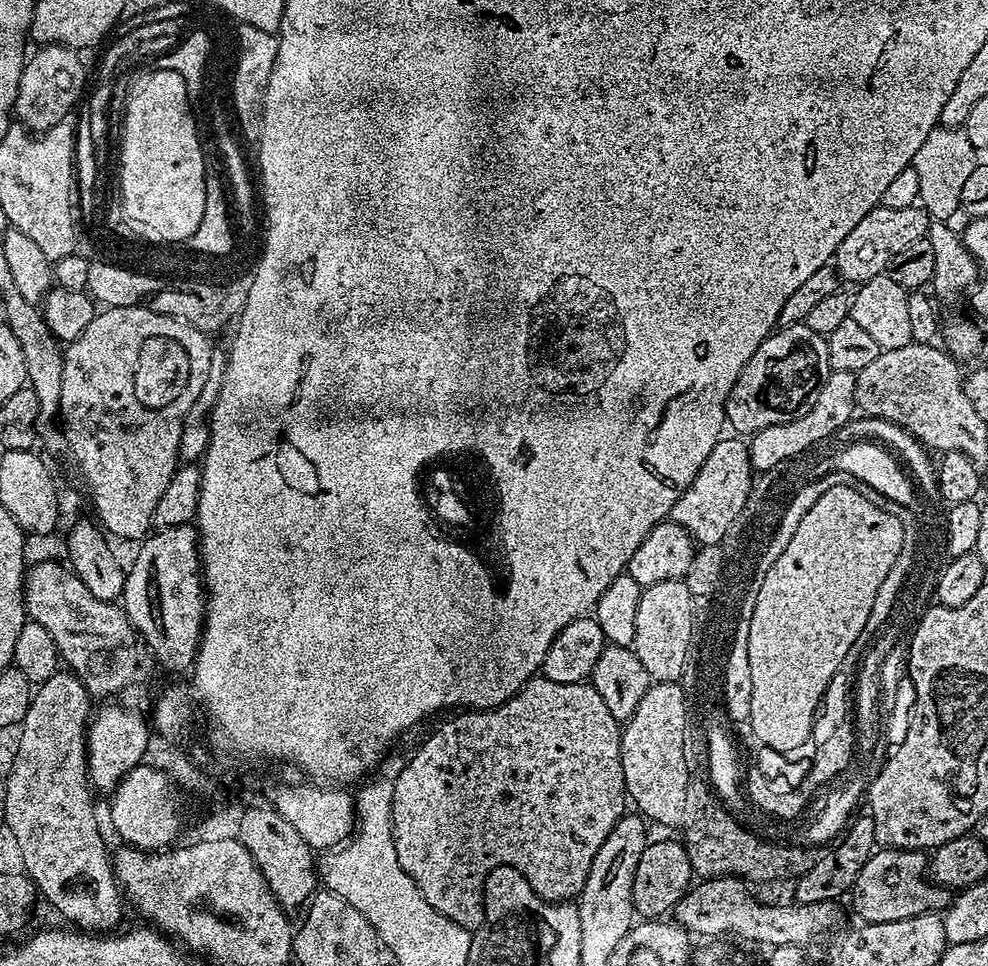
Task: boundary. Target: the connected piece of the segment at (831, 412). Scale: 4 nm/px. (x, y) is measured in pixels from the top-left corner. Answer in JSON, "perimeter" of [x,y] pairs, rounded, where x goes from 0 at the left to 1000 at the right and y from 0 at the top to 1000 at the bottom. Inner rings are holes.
{"perimeter":[[[856,383],[839,384],[834,399],[828,404],[828,412],[824,412],[820,424],[816,424],[816,429],[812,429],[800,437],[791,437],[787,441],[775,441],[773,445],[767,445],[760,451],[757,469],[761,475],[762,486],[766,490],[780,484],[788,486],[797,476],[812,471],[817,464],[822,464],[825,460],[832,459],[837,451],[844,450],[849,443],[856,442],[858,438],[859,442],[867,427],[866,386]]]}

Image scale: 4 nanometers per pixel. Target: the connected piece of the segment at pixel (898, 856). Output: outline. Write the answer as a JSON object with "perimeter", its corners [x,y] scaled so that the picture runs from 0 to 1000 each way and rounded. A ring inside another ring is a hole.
{"perimeter":[[[896,878],[884,881],[883,887],[872,896],[872,901],[866,910],[860,924],[862,940],[871,949],[876,957],[888,957],[889,954],[905,954],[909,950],[925,950],[929,946],[945,944],[954,945],[962,935],[961,920],[943,914],[939,906],[939,890],[936,883],[921,878]]]}

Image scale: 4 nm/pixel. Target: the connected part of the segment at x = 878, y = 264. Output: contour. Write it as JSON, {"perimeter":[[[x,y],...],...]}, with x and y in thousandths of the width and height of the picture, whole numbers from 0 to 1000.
{"perimeter":[[[894,213],[881,217],[856,246],[852,246],[852,255],[848,255],[844,266],[844,276],[851,291],[862,293],[862,296],[869,296],[881,288],[892,285],[898,278],[901,267],[905,263],[917,259],[925,251],[936,247],[939,242],[941,225],[934,215],[924,213],[905,217]]]}

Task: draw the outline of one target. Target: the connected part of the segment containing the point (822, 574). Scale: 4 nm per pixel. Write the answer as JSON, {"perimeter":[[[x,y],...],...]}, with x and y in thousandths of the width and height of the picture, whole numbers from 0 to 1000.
{"perimeter":[[[844,503],[844,507],[836,507],[836,511],[832,511],[832,516],[828,516],[828,520],[820,524],[820,528],[816,528],[816,536],[812,536],[808,549],[804,549],[804,557],[800,557],[796,569],[787,573],[787,580],[779,586],[779,590],[776,590],[759,640],[757,676],[759,677],[759,707],[763,711],[759,713],[757,746],[761,749],[761,758],[770,771],[774,770],[785,778],[802,778],[805,774],[810,774],[813,770],[817,771],[821,767],[822,749],[826,745],[834,716],[838,714],[838,708],[848,697],[855,678],[860,677],[860,669],[864,669],[868,656],[872,656],[872,648],[877,648],[877,640],[881,640],[881,630],[885,627],[885,615],[889,615],[889,607],[893,607],[893,598],[901,594],[901,586],[905,586],[912,569],[913,540],[909,540],[909,536],[905,536],[904,532],[899,532],[889,527],[884,521],[877,520],[877,517],[872,516],[867,508],[857,506],[856,503]]]}

